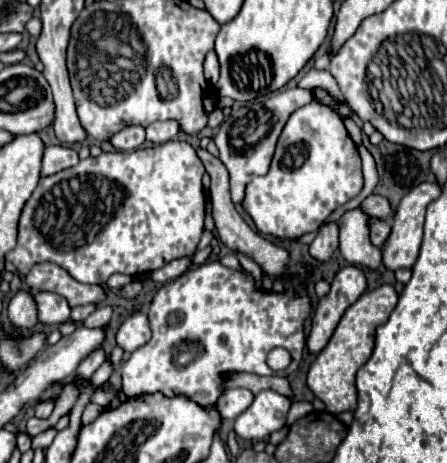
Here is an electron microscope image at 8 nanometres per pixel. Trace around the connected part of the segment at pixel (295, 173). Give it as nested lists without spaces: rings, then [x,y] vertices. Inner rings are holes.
[[[311,102],[293,112],[277,142],[269,172],[265,176],[255,176],[255,182],[245,186],[241,206],[245,206],[243,210],[253,218],[261,234],[299,238],[317,230],[335,208],[355,198],[361,188],[361,158],[343,120],[333,108]]]

